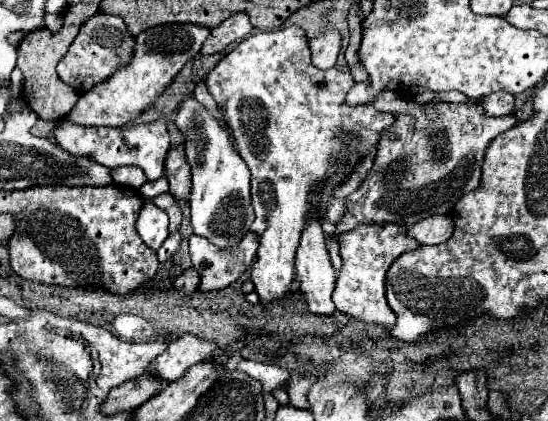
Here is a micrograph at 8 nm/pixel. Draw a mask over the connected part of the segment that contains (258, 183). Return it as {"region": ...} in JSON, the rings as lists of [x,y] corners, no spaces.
{"region":[[[295,25],[249,35],[207,75],[207,89],[217,101],[221,117],[233,131],[237,151],[251,171],[251,199],[255,209],[251,231],[261,239],[257,261],[251,265],[251,281],[255,283],[255,291],[263,305],[269,305],[273,299],[281,299],[291,291],[295,277],[295,251],[309,213],[309,185],[321,181],[323,189],[327,181],[331,187],[337,187],[345,177],[349,177],[353,165],[375,149],[379,133],[393,123],[391,113],[381,113],[375,107],[347,107],[345,93],[353,83],[349,71],[321,71],[311,65],[307,37],[303,29]]]}

